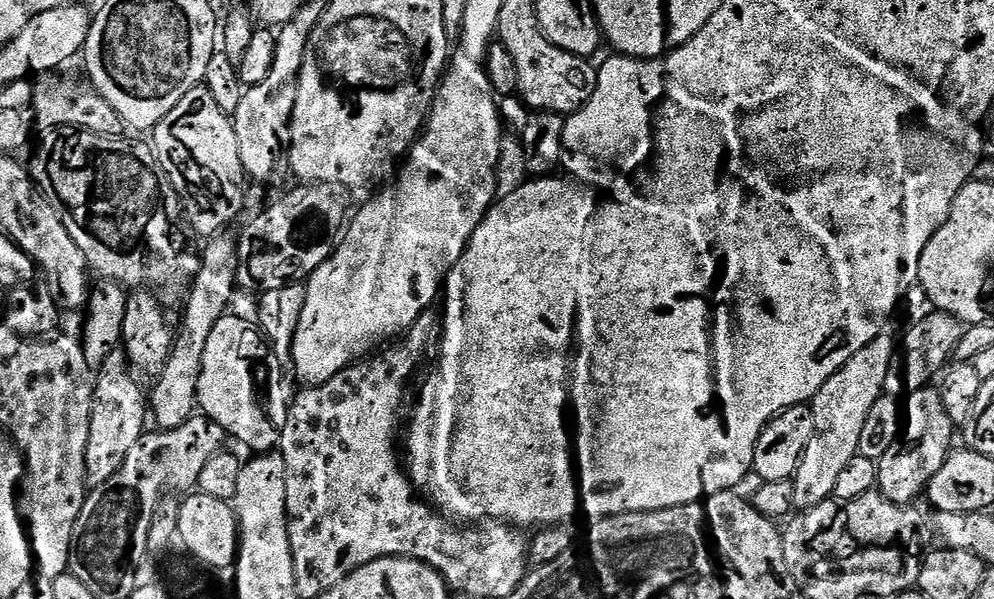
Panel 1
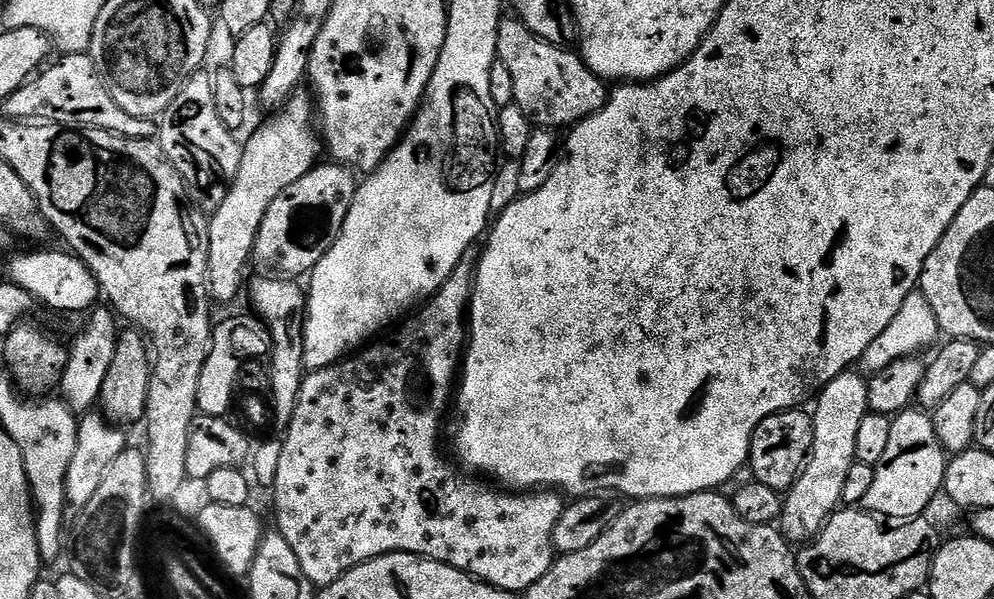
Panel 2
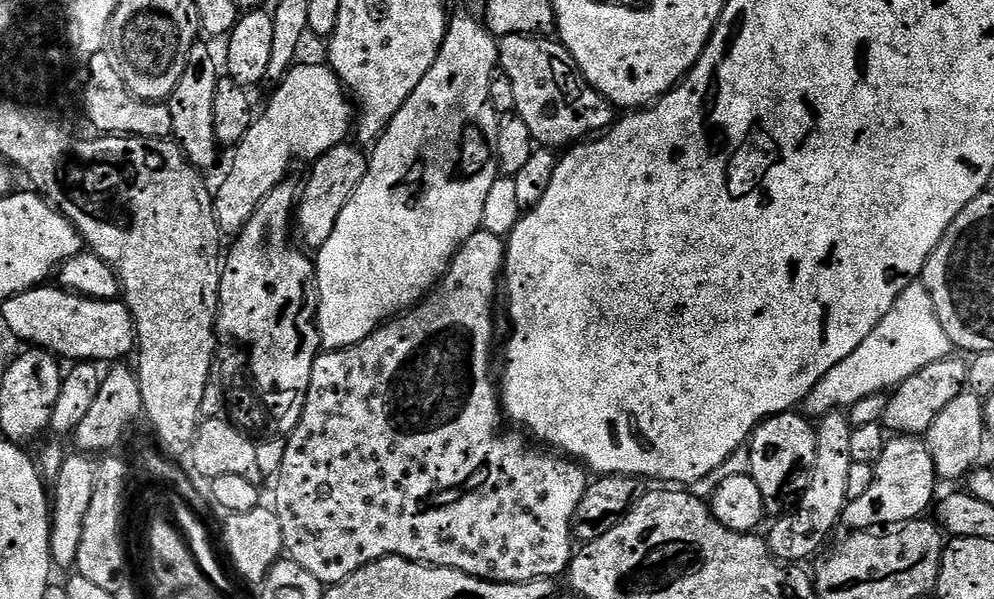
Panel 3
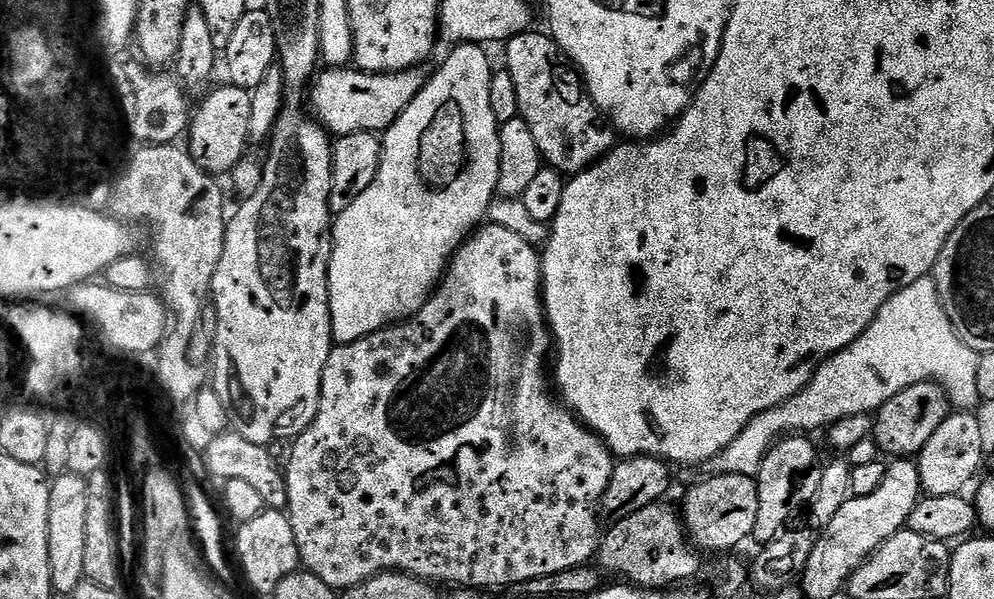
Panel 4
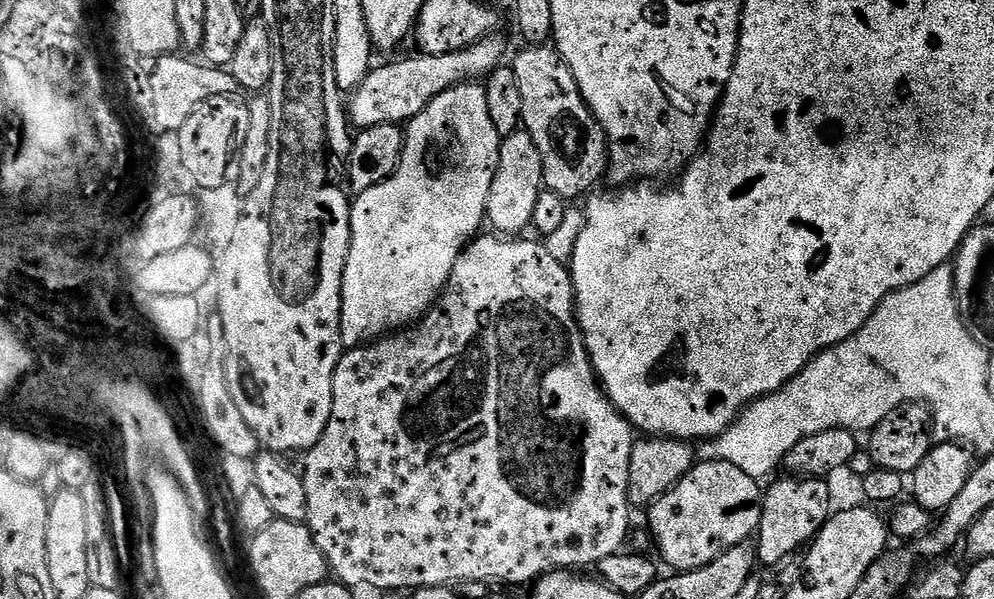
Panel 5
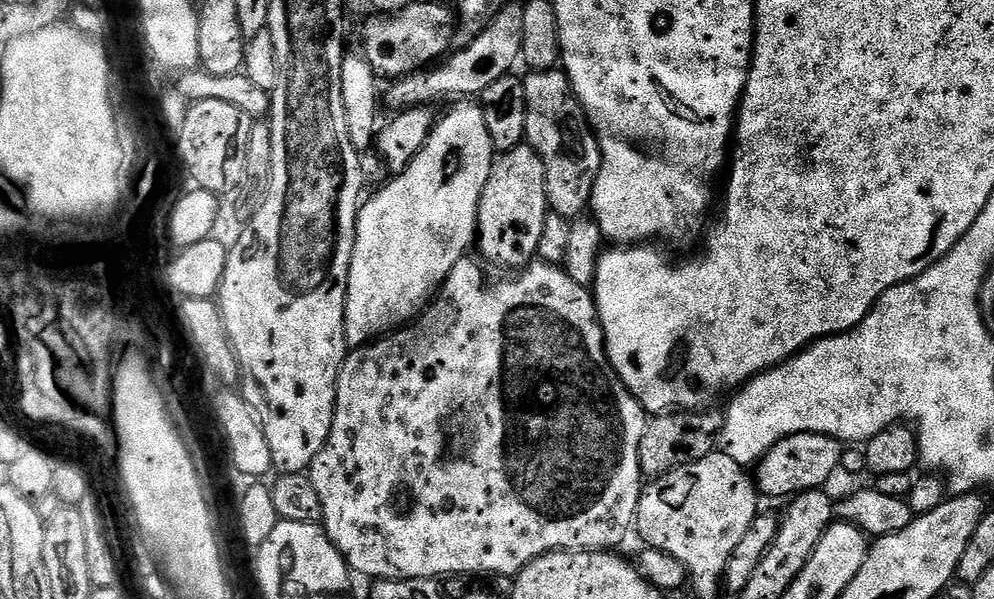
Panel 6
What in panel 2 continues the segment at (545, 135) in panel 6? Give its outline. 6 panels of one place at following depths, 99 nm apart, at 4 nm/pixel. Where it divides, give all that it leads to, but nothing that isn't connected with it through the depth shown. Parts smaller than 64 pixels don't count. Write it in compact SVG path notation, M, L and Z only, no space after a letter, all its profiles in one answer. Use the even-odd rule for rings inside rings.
M501 19L496 55L514 78L515 104L541 129L571 129L573 124L602 110L608 101L609 85L590 71L575 51L538 38L518 19Z

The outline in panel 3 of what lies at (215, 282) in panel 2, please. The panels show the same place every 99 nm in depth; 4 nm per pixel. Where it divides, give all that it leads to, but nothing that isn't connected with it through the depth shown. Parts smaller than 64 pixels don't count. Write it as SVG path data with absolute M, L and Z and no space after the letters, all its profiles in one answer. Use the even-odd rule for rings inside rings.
M297 62L275 88L276 93L264 113L253 119L242 142L235 145L233 152L236 153L232 156L228 177L221 182L220 189L215 189L216 224L221 233L241 232L262 198L285 183L287 176L284 175L291 170L295 160L315 162L334 150L334 146L345 143L353 131L353 101L327 63Z

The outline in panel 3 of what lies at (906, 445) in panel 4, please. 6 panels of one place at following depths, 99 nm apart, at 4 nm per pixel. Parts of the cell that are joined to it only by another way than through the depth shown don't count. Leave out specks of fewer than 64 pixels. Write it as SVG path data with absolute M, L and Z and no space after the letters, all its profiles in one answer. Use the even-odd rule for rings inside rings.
M953 354L938 362L930 362L930 366L922 366L918 374L910 374L906 382L896 385L894 391L888 396L886 414L882 421L889 433L897 436L919 437L928 433L934 418L938 418L938 414L942 414L942 410L950 401L958 398L958 394L965 391L969 361L959 360L958 356Z

